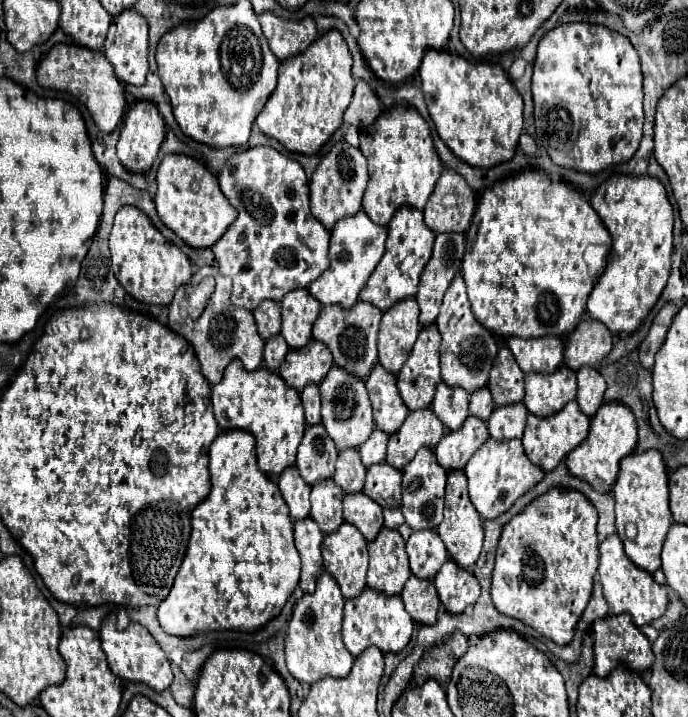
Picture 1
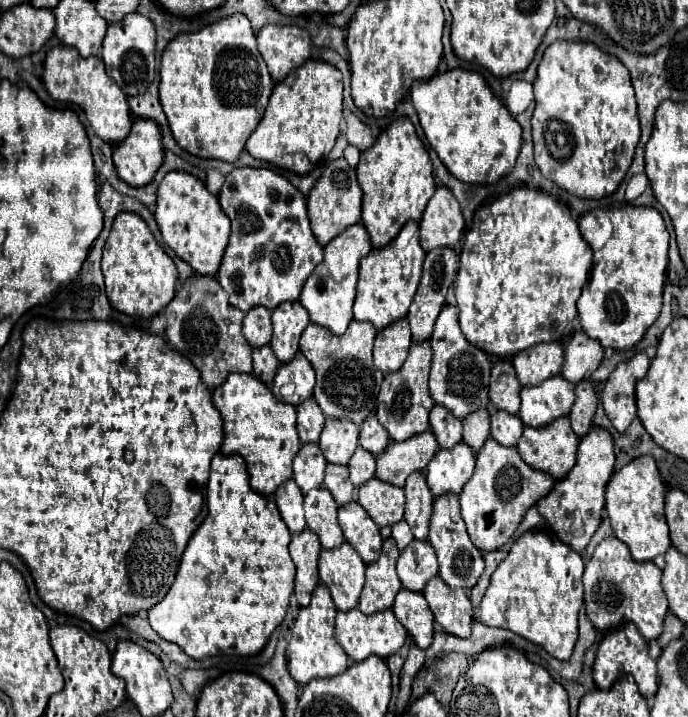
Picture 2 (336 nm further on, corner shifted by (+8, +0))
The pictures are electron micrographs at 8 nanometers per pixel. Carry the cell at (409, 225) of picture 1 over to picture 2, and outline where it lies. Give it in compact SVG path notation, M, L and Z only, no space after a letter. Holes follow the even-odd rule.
M408 221L402 231L392 239L392 243L372 249L360 261L358 273L358 291L354 301L354 319L356 321L370 321L376 329L384 329L388 323L406 317L408 307L416 295L416 287L420 283L422 263L426 251L420 247L418 239L418 223Z

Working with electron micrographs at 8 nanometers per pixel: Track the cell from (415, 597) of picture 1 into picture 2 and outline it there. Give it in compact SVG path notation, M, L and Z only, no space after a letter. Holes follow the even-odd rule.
M402 589L394 601L394 613L418 647L428 647L434 635L434 615L422 593Z

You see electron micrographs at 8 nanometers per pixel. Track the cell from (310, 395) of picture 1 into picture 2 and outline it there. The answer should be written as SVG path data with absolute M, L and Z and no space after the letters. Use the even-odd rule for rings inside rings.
M306 399L304 403L300 403L296 407L298 419L296 419L296 429L300 435L302 443L314 443L320 437L320 431L324 427L324 413L320 411L320 405L316 403L316 399Z

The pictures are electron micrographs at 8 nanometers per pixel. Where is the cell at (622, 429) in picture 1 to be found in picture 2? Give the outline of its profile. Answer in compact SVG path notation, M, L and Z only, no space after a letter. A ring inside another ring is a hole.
M592 427L588 435L580 439L576 465L572 471L560 479L554 489L538 501L540 515L550 523L562 543L570 545L578 553L590 543L590 537L600 525L604 511L604 487L614 471L614 439L604 427Z

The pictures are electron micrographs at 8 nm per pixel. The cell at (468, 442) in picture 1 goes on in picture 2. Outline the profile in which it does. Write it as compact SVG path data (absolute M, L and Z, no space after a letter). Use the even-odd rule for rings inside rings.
M458 443L452 449L440 449L426 467L426 479L432 495L460 493L474 473L474 461L474 453L466 443Z

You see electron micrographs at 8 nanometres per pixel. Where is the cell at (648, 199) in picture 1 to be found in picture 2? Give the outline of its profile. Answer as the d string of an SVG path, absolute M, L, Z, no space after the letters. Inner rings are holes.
M624 205L612 211L596 209L582 215L580 233L594 251L592 277L578 299L578 315L582 329L588 337L600 341L602 347L632 349L642 339L648 325L660 315L662 307L662 287L666 281L668 267L668 231L664 219L654 207Z

